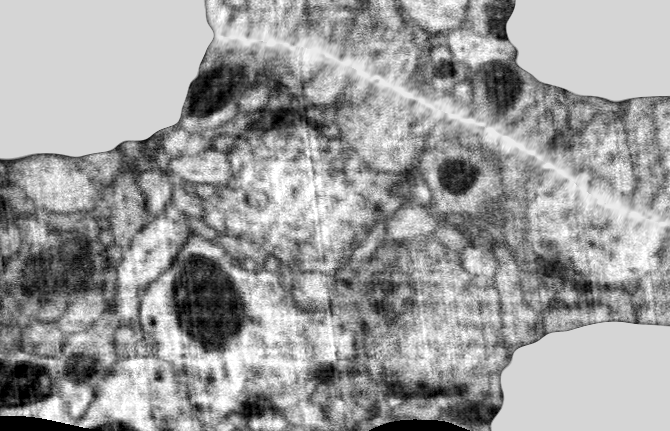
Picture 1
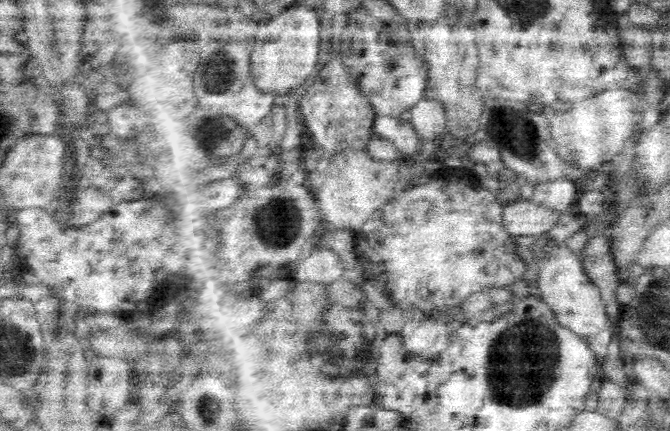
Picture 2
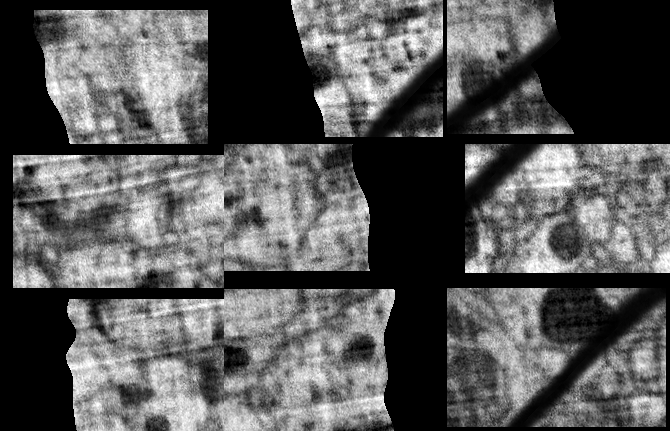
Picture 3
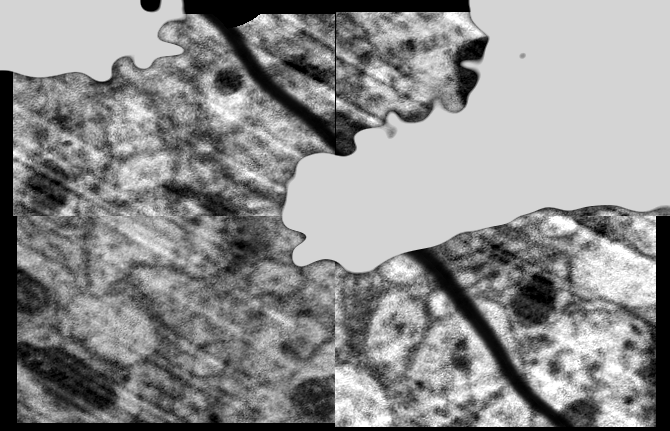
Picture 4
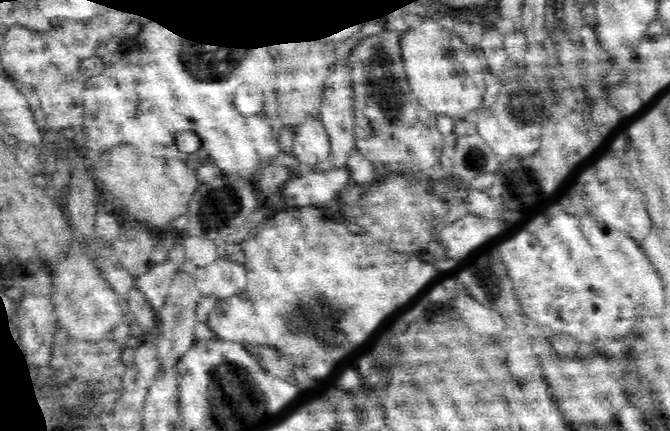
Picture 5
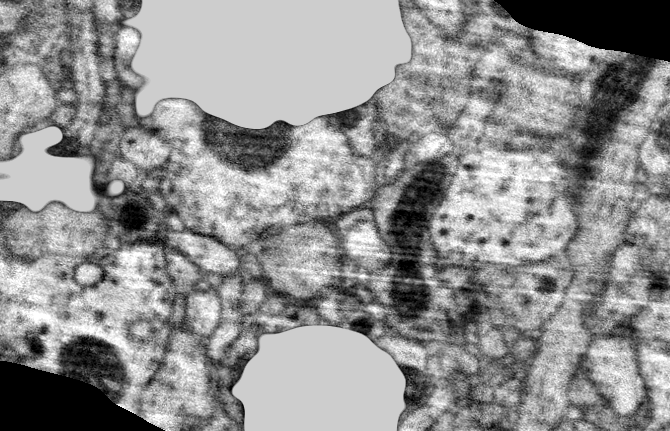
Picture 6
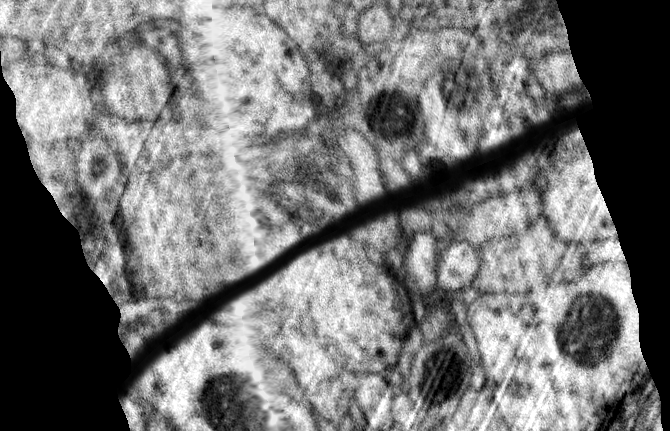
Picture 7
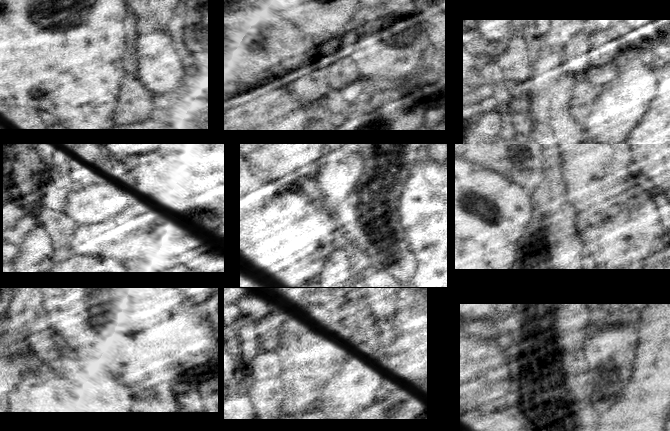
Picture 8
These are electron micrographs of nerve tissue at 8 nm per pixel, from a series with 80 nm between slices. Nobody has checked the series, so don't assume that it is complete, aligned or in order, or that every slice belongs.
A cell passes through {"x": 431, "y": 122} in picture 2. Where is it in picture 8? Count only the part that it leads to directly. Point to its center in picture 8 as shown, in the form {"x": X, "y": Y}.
{"x": 160, "y": 71}

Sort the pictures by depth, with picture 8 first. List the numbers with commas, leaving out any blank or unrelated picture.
8, 6, 5, 7, 1, 2, 4, 3

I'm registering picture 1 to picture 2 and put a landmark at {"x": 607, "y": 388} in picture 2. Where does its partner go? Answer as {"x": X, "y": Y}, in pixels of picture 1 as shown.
{"x": 125, "y": 332}

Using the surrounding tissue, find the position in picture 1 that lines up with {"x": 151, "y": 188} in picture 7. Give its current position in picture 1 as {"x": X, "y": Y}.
{"x": 476, "y": 351}

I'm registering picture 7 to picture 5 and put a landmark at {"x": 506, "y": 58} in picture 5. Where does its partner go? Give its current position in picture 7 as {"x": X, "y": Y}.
{"x": 505, "y": 93}

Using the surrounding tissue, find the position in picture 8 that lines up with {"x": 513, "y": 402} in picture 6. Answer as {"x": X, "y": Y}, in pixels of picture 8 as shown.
{"x": 526, "y": 65}

